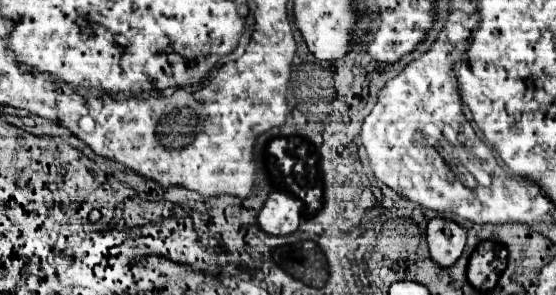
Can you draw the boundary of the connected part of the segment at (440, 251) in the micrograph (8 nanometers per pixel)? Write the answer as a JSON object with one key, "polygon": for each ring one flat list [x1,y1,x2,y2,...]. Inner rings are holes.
{"polygon":[[434,218,428,224,428,248,434,262,442,268,450,268,466,246,466,232,452,220]]}

